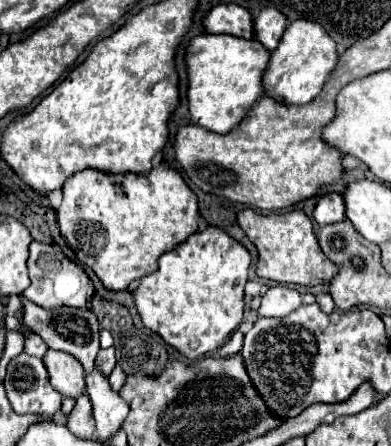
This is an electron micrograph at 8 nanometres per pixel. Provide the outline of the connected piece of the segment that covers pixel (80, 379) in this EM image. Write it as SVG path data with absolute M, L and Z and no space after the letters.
M47 350L43 362L49 372L51 386L57 392L61 392L65 398L67 396L77 398L85 392L85 370L75 356L59 350Z

